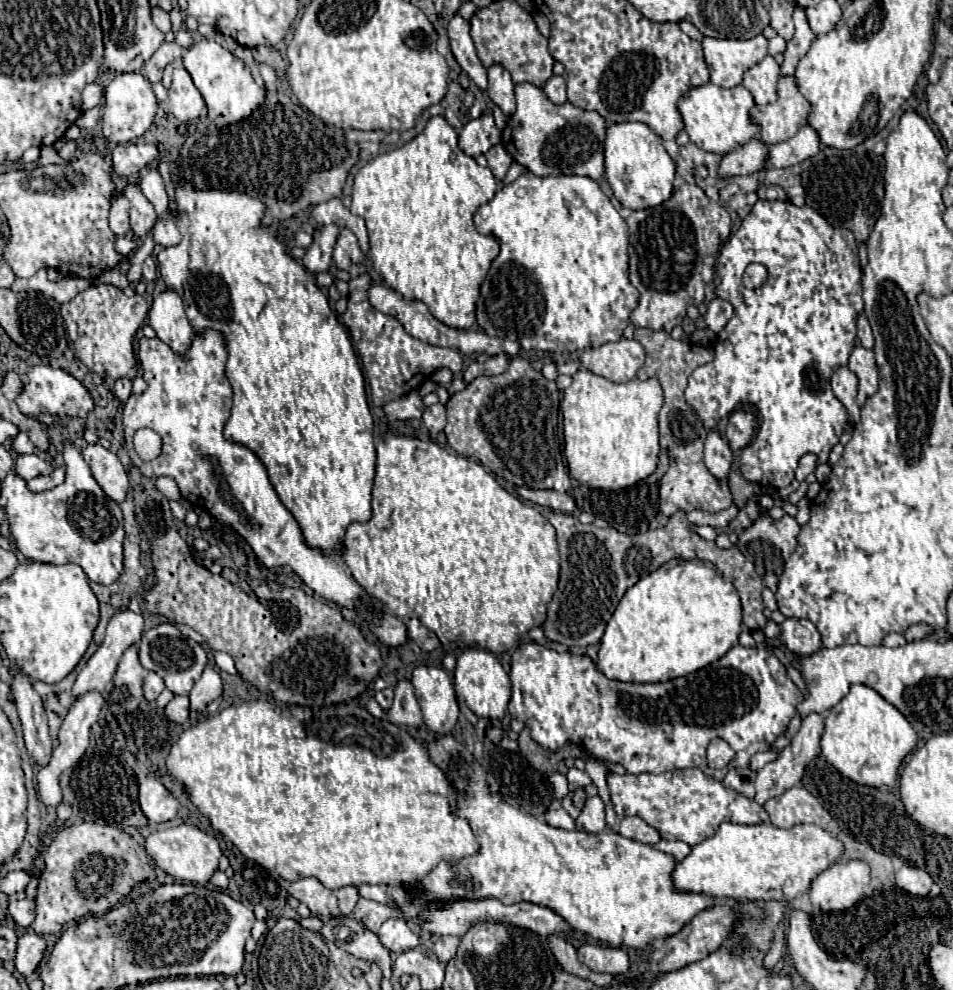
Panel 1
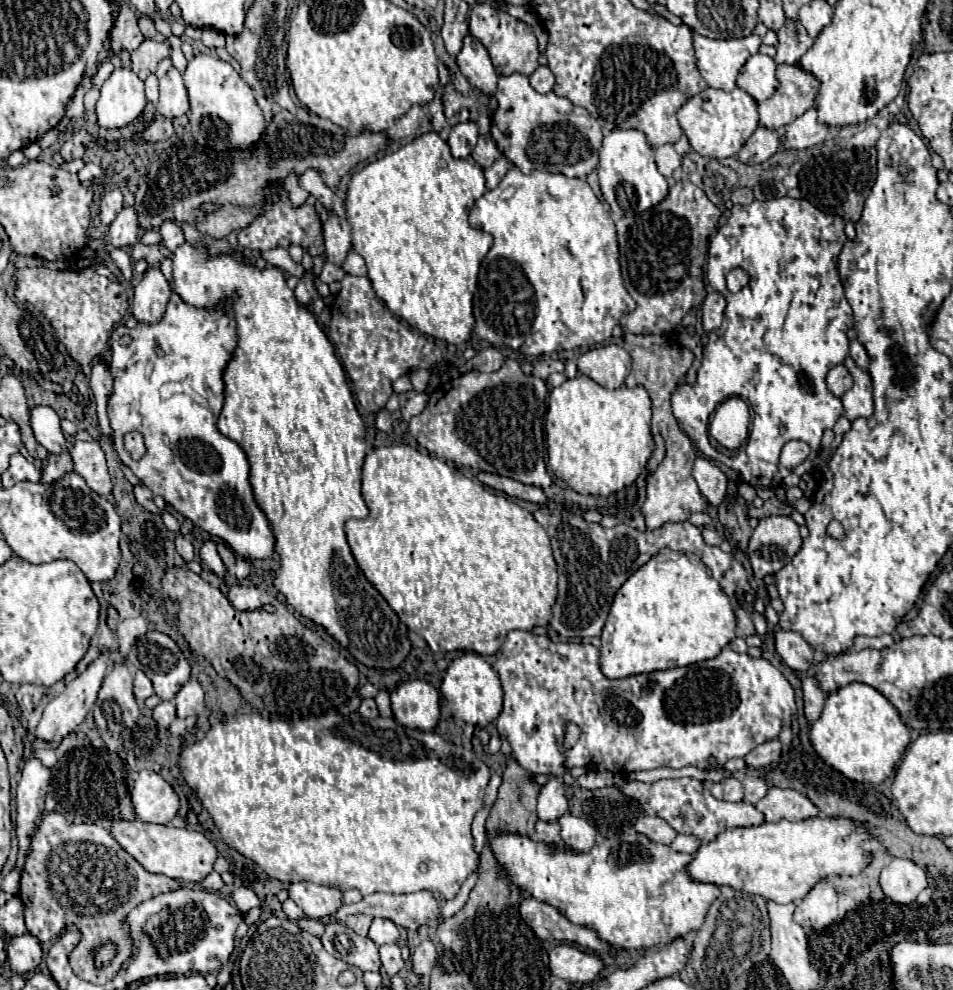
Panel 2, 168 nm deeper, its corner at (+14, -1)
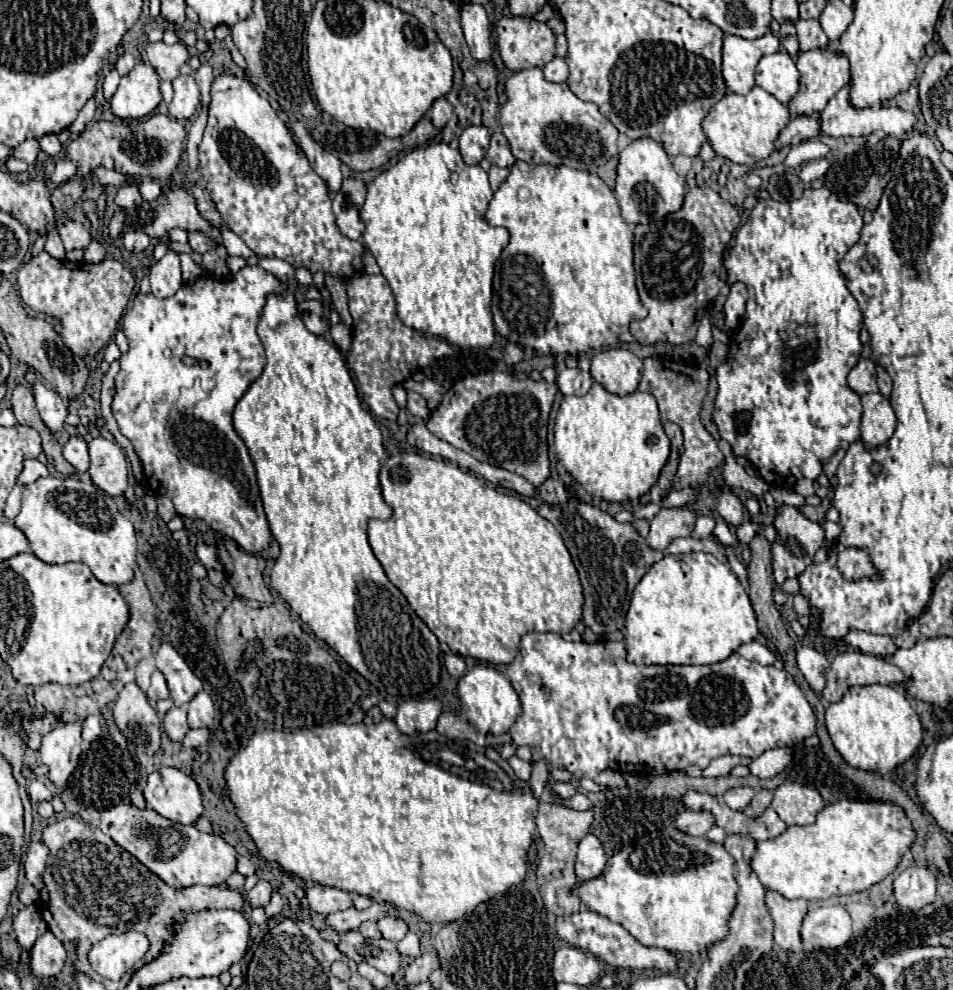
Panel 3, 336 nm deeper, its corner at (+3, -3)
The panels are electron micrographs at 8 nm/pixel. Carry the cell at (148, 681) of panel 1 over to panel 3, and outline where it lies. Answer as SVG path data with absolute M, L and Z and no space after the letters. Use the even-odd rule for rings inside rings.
M155 671L151 675L151 685L147 689L147 697L149 697L149 701L159 701L159 699L167 699L169 697L167 683L165 683L161 671Z

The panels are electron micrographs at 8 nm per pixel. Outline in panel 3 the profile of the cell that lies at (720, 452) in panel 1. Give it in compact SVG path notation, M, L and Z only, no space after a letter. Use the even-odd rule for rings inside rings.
M723 487L717 493L717 511L719 515L731 523L731 525L739 525L743 519L743 503L739 501L739 497L733 493L731 487Z

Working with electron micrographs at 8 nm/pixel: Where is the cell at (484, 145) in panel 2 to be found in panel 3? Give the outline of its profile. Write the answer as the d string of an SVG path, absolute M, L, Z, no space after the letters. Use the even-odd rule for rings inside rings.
M499 129L491 135L491 143L489 143L485 159L497 167L511 167L515 163L515 157L511 155L511 149L509 149L509 143Z

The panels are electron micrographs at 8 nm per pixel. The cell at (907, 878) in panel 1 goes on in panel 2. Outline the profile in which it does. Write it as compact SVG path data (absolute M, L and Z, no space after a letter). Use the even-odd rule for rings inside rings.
M892 859L890 865L882 869L880 887L888 899L900 905L910 905L916 901L922 889L928 887L928 879L922 867L910 859Z

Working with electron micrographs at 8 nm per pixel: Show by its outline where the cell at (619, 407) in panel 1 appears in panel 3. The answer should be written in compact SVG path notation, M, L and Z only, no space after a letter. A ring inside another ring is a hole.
M593 383L585 395L563 397L555 419L555 453L565 471L593 497L625 503L645 495L669 457L657 401L651 393L635 391L619 397Z

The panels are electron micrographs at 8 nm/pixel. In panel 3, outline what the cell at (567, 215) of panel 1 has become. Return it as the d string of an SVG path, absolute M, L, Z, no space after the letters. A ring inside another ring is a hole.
M517 161L511 167L509 177L505 183L495 191L487 215L489 225L505 227L511 235L509 245L503 249L499 261L495 263L495 277L493 277L493 299L491 299L491 311L495 329L501 337L505 337L511 343L517 343L521 347L531 347L539 355L555 355L555 353L585 353L589 349L601 349L607 345L615 345L619 341L619 335L629 331L629 323L635 319L645 319L647 309L641 305L637 289L635 289L635 269L633 269L633 229L625 223L621 217L621 209L613 197L613 191L595 175L589 171L575 171L571 167L551 167L551 165L529 165L523 161Z

